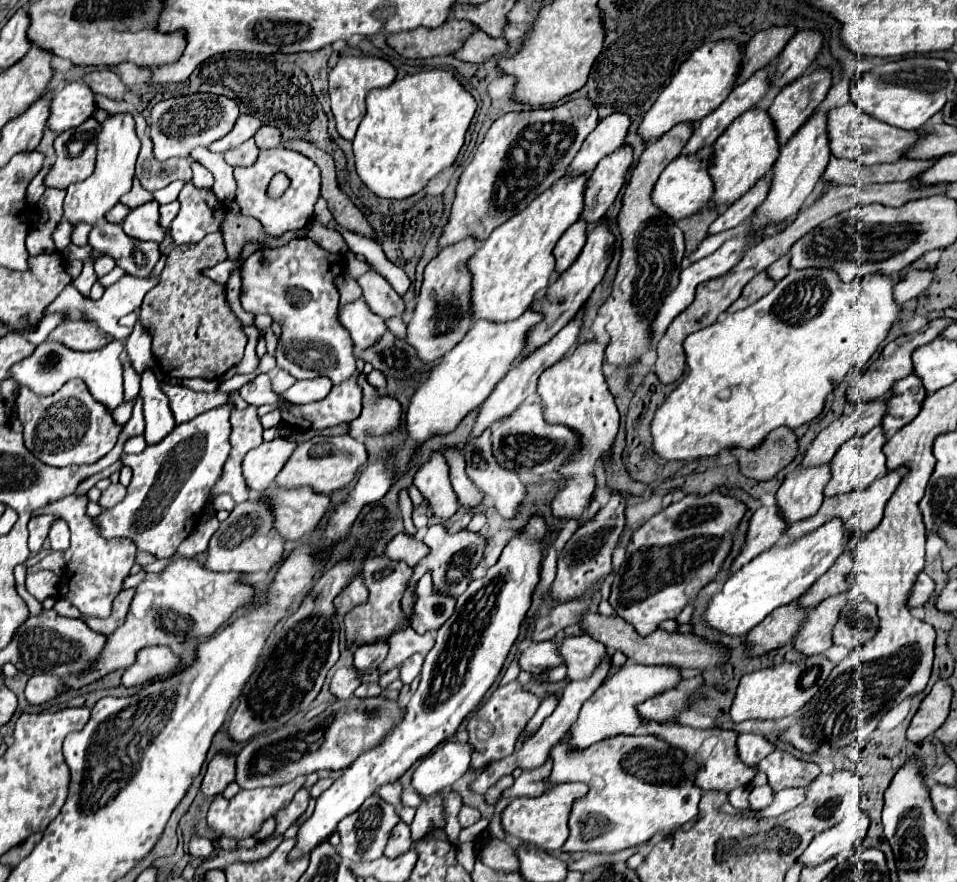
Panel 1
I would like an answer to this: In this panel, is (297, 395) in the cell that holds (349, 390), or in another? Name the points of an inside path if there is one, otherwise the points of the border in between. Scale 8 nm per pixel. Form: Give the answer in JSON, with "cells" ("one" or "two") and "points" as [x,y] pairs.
{"cells":"two","points":[[286,407],[305,405],[311,402],[322,401],[322,399],[325,399],[330,394],[333,385]]}

